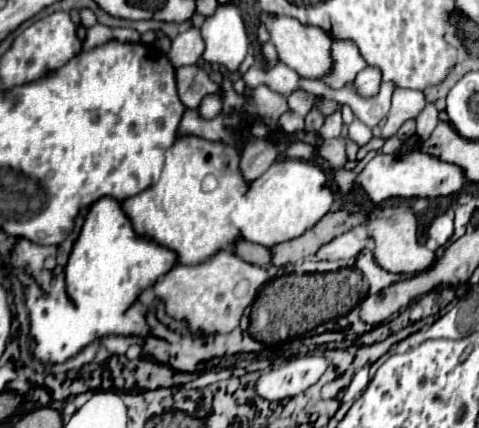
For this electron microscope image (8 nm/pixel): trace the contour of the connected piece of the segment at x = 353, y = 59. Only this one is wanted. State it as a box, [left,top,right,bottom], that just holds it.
[321,39,367,89]

